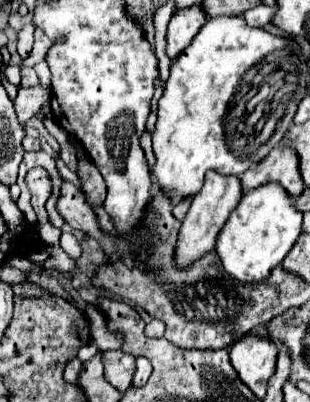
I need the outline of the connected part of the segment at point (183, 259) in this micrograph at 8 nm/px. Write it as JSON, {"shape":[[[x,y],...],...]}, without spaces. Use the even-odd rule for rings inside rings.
{"shape":[[[209,171],[205,175],[205,185],[195,195],[187,211],[187,217],[183,219],[183,225],[181,225],[181,233],[177,241],[177,265],[179,267],[189,267],[193,259],[199,259],[205,251],[211,251],[215,247],[217,231],[221,231],[221,227],[225,225],[225,219],[231,215],[233,207],[239,205],[241,197],[243,197],[243,191],[241,191],[241,183],[237,177],[221,175],[217,171]]]}

